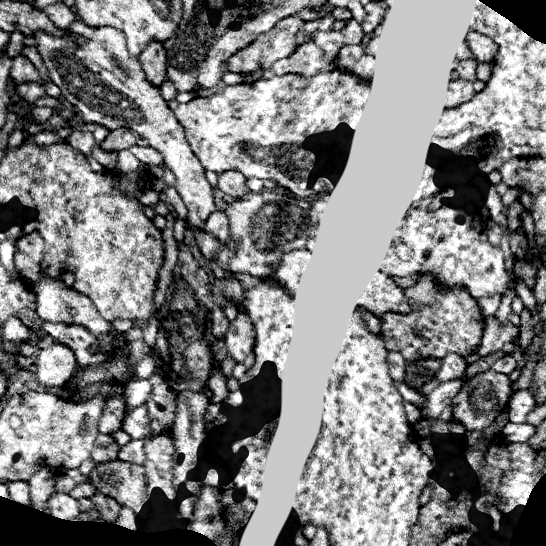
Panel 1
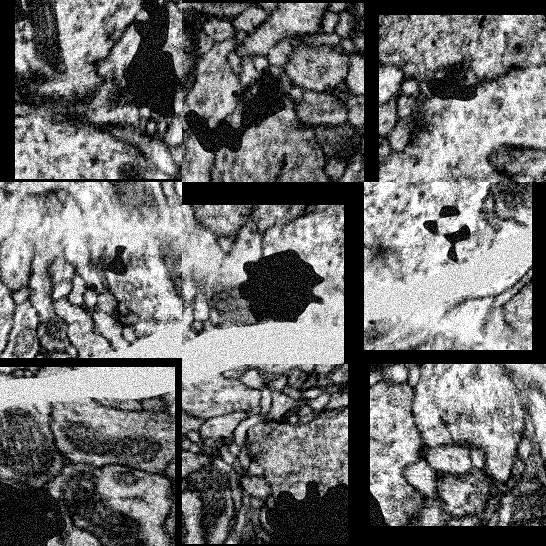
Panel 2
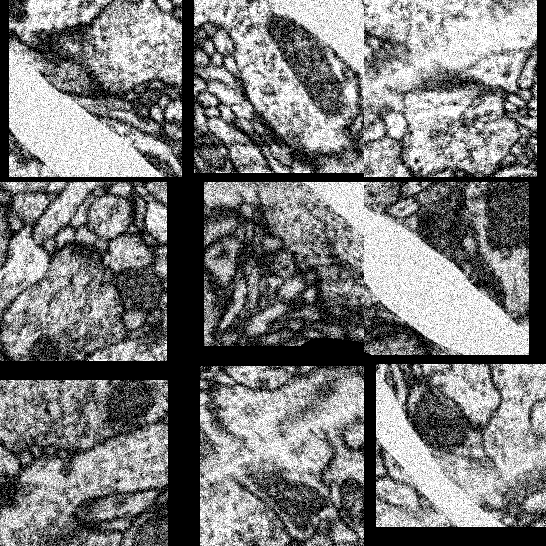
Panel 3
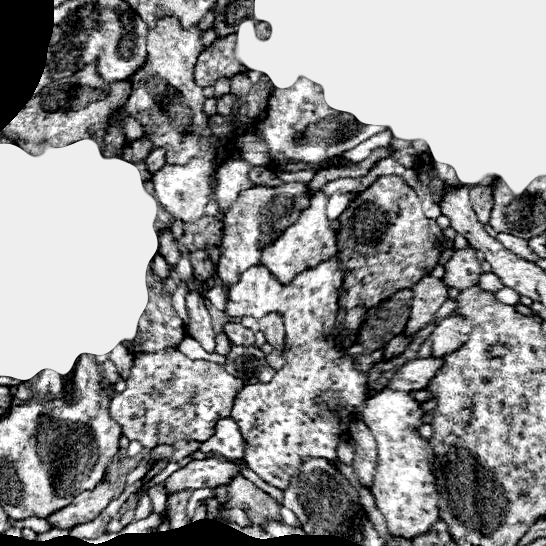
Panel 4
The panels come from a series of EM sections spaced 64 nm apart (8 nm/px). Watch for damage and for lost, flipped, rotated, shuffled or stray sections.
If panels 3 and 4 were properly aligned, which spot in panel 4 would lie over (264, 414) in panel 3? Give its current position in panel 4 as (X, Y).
(172, 52)

